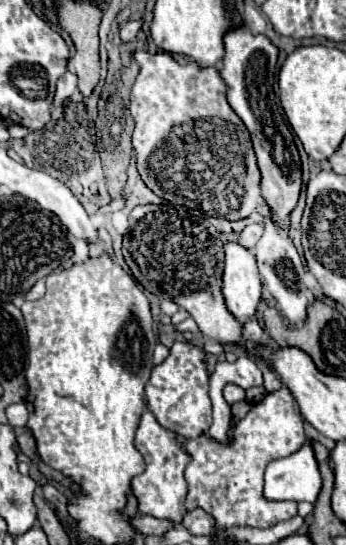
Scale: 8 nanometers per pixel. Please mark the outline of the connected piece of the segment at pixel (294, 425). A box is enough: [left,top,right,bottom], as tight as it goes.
[177,385,307,529]

